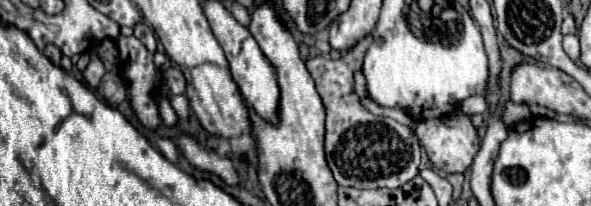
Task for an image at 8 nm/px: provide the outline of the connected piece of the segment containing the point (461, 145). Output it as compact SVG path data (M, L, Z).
M459 109L451 115L445 115L443 119L435 121L419 121L415 127L415 135L419 143L425 147L429 161L439 167L443 173L465 173L469 165L473 163L475 153L479 151L479 141L477 141L477 131L473 129L471 119L461 113Z

